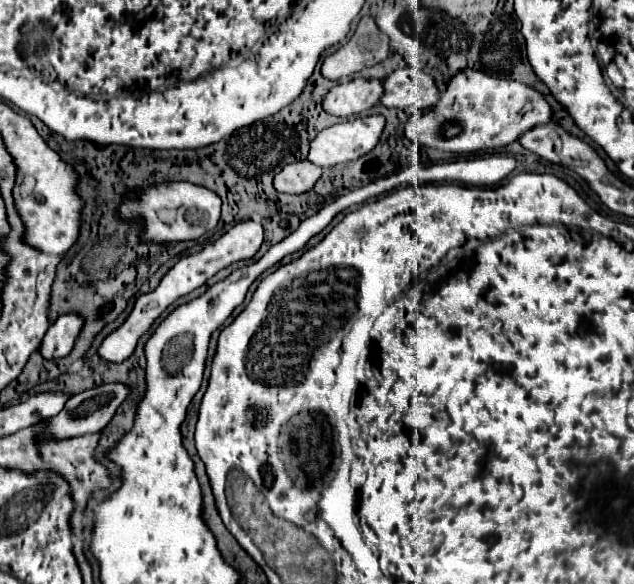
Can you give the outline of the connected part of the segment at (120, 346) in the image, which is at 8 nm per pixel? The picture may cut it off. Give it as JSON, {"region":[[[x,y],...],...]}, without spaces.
{"region":[[[241,221],[237,225],[233,225],[225,235],[221,235],[215,243],[209,243],[203,251],[195,253],[195,255],[189,255],[189,257],[183,257],[181,261],[175,263],[175,267],[169,269],[169,273],[161,279],[159,287],[151,293],[145,293],[141,295],[137,301],[135,301],[135,307],[133,311],[129,313],[129,317],[125,319],[125,323],[115,329],[111,335],[107,335],[103,339],[103,343],[99,345],[97,353],[103,361],[107,363],[121,363],[125,361],[133,351],[135,351],[135,345],[139,341],[139,337],[153,325],[155,319],[161,317],[161,313],[171,305],[175,303],[179,297],[191,293],[193,289],[201,287],[209,277],[213,277],[217,271],[229,267],[231,263],[235,261],[243,261],[243,259],[251,259],[259,247],[263,243],[263,227],[261,223],[255,223],[255,221]]]}

